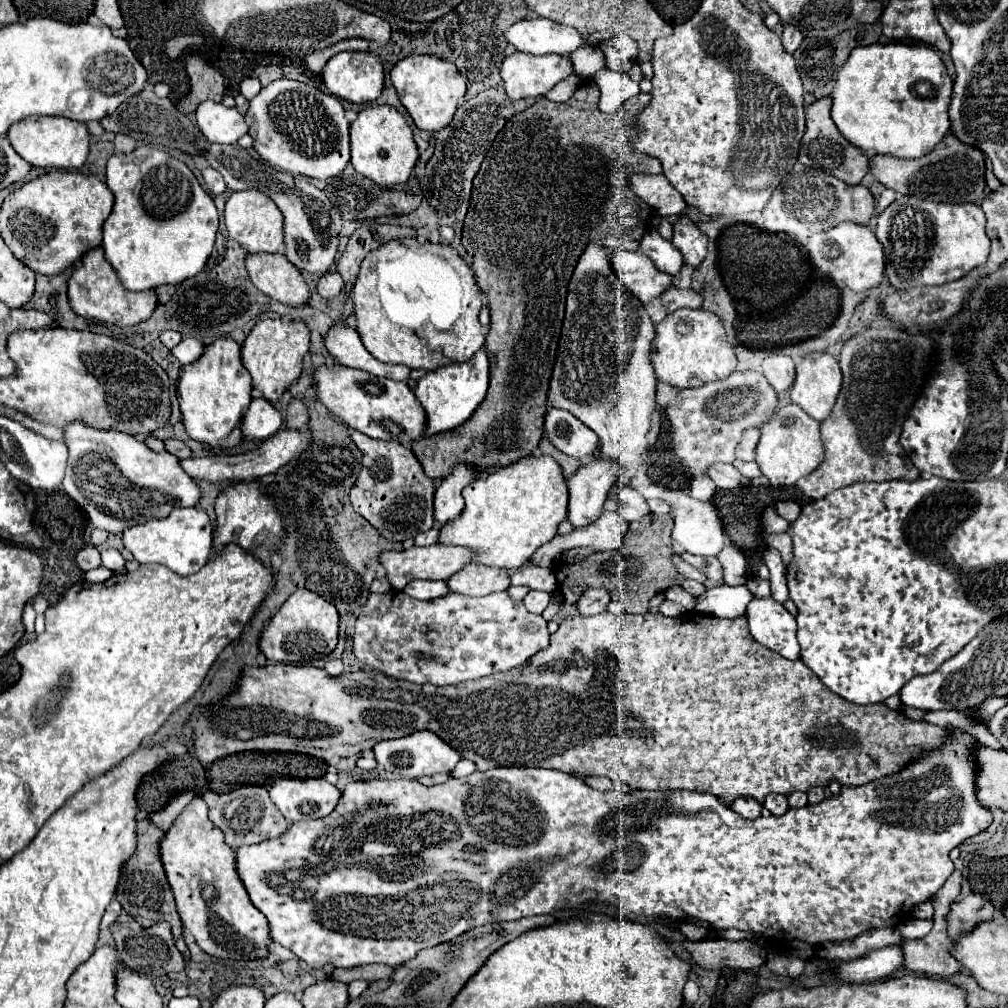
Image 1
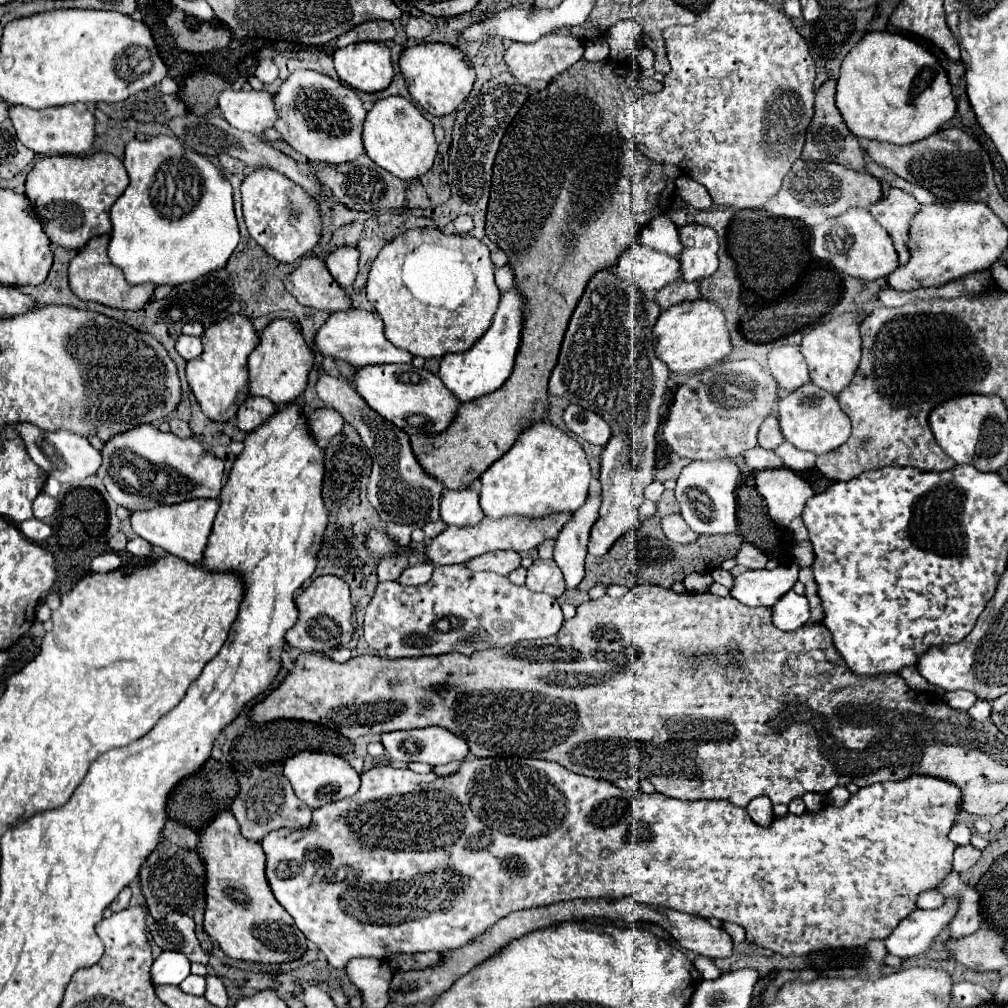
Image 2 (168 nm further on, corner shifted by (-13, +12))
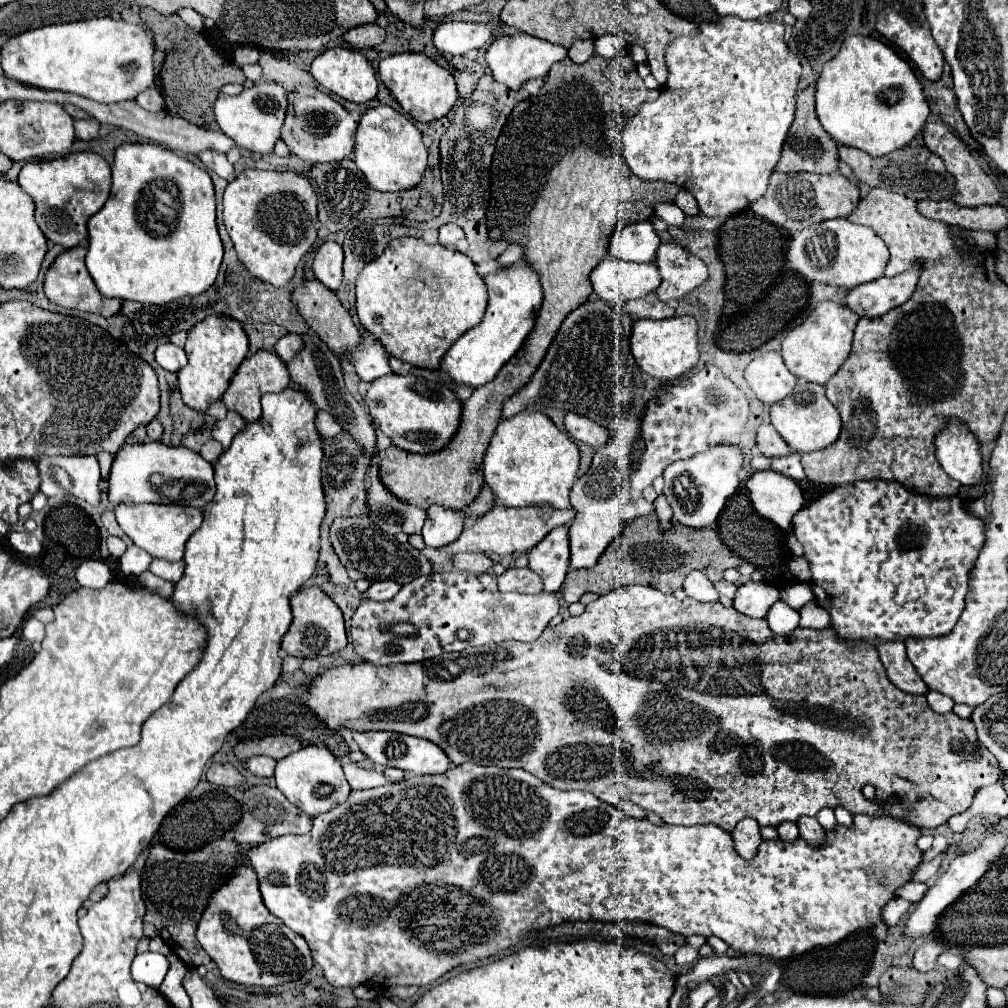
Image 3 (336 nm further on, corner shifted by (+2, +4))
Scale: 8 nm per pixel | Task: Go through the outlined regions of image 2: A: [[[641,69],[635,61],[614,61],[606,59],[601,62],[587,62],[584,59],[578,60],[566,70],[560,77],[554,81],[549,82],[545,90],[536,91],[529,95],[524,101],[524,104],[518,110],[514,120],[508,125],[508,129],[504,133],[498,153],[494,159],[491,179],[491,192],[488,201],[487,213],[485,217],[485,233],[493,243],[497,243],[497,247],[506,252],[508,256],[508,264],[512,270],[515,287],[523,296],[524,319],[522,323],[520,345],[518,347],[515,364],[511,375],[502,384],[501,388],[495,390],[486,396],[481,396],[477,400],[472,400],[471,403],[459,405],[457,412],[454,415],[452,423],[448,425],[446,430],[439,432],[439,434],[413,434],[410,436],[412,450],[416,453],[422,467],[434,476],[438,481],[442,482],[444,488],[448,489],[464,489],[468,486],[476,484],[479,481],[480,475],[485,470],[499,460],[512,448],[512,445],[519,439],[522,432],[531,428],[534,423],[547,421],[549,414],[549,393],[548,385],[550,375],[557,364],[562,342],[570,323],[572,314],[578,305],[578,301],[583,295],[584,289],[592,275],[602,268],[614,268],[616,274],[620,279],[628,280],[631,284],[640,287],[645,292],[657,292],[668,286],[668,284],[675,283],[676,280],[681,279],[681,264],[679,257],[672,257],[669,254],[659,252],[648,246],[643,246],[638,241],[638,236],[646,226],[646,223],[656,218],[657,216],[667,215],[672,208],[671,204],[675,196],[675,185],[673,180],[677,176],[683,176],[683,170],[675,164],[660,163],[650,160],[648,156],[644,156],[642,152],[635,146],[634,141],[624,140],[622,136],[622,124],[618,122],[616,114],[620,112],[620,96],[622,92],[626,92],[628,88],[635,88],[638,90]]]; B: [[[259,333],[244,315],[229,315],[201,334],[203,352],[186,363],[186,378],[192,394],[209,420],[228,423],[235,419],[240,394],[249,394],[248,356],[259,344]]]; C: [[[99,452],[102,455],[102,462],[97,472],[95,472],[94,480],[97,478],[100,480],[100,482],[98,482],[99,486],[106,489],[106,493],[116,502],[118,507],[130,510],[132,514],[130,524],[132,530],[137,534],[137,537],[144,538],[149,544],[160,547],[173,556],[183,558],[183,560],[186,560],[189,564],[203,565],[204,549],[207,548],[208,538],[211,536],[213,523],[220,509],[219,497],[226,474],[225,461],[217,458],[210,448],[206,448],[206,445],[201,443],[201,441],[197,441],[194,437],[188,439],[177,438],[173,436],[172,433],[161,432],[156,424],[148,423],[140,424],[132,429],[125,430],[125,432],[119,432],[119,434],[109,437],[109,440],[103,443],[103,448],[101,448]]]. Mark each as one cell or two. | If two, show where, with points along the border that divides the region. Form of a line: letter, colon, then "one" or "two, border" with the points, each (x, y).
A: two, border (638, 243), (629, 245), (618, 256), (615, 267)
B: one
C: two, border (218, 499), (198, 497), (179, 503), (161, 504), (149, 509), (131, 512)

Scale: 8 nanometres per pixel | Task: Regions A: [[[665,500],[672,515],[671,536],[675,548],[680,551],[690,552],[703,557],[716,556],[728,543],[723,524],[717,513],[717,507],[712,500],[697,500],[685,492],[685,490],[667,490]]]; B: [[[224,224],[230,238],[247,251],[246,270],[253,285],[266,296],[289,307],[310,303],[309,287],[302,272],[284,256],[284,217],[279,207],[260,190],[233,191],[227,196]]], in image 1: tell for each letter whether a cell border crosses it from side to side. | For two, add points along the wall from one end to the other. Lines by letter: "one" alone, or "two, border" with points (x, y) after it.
A: one
B: two, border (283, 253), (260, 252), (248, 254)

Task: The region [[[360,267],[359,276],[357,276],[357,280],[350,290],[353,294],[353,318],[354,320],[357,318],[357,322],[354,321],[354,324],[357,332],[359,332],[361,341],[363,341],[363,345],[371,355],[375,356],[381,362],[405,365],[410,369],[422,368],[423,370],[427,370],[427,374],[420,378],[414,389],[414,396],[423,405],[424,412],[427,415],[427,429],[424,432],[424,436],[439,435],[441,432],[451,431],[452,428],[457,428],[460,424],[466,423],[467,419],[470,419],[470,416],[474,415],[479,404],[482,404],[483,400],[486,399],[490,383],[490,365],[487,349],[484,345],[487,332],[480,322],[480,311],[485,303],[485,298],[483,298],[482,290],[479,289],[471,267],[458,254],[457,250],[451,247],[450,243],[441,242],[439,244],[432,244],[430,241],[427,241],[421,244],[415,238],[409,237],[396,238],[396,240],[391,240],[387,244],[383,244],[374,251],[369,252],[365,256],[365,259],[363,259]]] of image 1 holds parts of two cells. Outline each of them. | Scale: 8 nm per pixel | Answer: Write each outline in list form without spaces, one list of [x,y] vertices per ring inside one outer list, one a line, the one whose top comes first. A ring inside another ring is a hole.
[[[396,238],[369,252],[360,267],[359,276],[350,288],[353,318],[357,318],[354,324],[363,345],[377,360],[431,371],[468,362],[485,344],[487,332],[480,322],[485,298],[471,267],[450,243],[421,244],[415,238]]]
[[[486,346],[475,352],[468,362],[443,366],[427,371],[414,389],[414,396],[423,405],[427,415],[427,429],[424,436],[439,435],[466,423],[475,410],[486,399],[490,383],[490,365]]]

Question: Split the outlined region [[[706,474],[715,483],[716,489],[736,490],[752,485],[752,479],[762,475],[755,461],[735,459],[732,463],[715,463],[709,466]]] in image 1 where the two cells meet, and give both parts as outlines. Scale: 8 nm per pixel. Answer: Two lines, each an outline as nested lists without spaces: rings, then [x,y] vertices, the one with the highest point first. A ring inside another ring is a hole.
[[[735,459],[732,463],[743,476],[749,479],[754,479],[762,475],[759,465],[757,465],[755,461],[741,461]]]
[[[733,463],[711,464],[706,474],[715,483],[717,490],[736,490],[740,487],[749,487],[749,485],[752,485],[752,479],[743,476],[733,466]]]

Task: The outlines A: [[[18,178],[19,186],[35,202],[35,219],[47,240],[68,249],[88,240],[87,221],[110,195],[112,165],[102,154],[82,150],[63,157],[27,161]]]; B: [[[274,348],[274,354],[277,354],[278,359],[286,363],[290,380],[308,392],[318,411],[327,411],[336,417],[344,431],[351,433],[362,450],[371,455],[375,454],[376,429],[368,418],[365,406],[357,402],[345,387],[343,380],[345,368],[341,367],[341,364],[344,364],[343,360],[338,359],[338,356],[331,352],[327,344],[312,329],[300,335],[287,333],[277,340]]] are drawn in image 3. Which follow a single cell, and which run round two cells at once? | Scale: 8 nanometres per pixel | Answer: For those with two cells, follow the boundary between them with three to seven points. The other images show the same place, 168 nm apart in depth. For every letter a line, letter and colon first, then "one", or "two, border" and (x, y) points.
A: one
B: two, border (300, 335), (301, 347), (286, 363)

